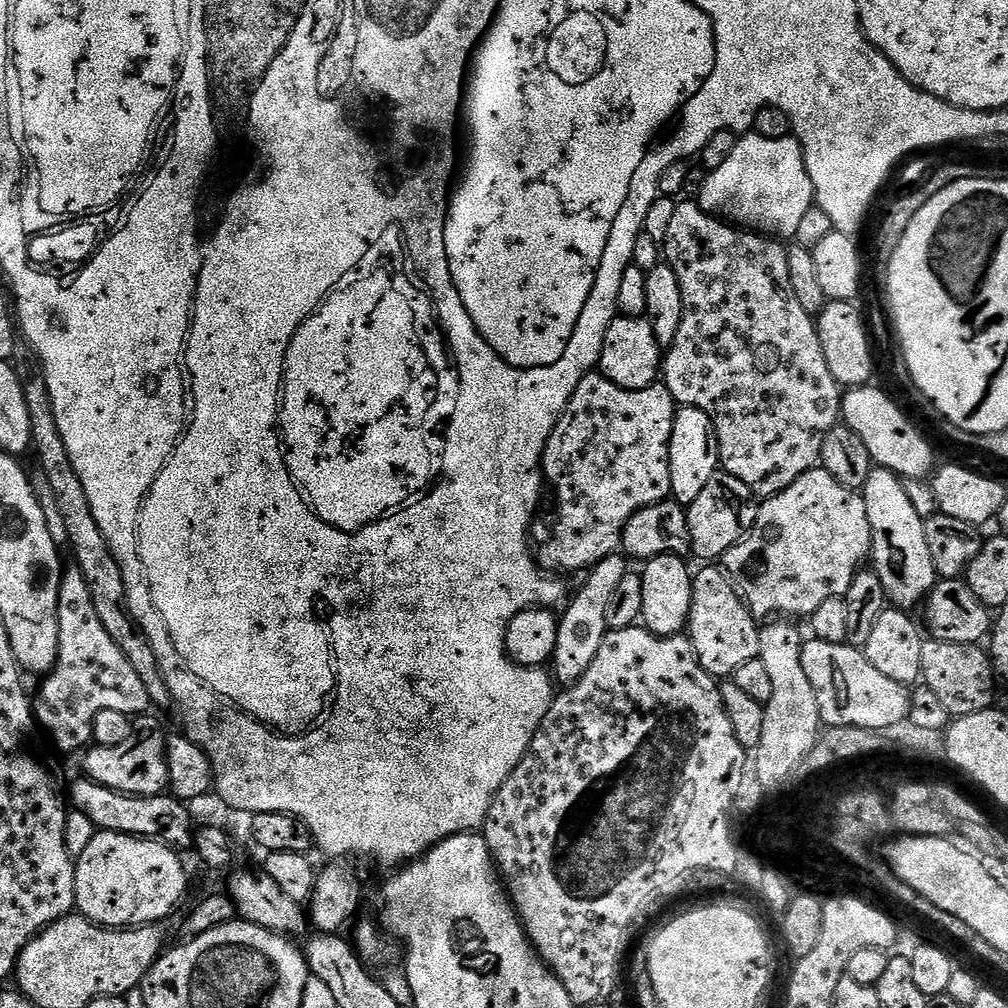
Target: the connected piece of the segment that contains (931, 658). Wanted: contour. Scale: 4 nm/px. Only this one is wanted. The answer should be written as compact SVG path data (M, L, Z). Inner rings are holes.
M925 639L922 646L923 687L934 690L948 712L953 716L969 716L993 707L996 701L998 677L992 666L992 657L983 652L980 644L963 644L962 642L942 642Z

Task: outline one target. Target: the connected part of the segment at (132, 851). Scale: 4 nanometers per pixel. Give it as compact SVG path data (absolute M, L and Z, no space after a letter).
M97 831L96 836L82 850L76 862L76 908L104 928L139 928L141 924L158 924L167 921L167 916L180 904L188 892L188 872L179 860L177 849L168 847L163 840L143 836L131 836L125 832Z

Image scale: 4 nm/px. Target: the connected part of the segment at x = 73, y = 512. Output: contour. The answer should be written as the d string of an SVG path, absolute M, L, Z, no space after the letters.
M27 346L17 347L14 367L20 379L22 394L26 398L26 410L30 410L32 448L34 453L36 452L37 458L40 459L38 468L45 472L51 489L54 490L54 495L58 500L59 511L63 515L63 521L69 534L67 547L70 551L72 550L72 554L76 558L74 560L75 565L82 570L82 574L90 586L90 594L94 598L94 608L98 610L98 616L102 618L102 624L109 631L110 638L114 638L114 642L118 642L118 646L122 646L122 654L126 654L126 658L130 658L130 666L134 666L134 670L138 670L138 678L142 678L142 686L146 686L146 694L149 701L155 707L156 704L160 708L169 707L172 704L172 695L170 690L166 690L166 682L158 670L158 658L154 658L154 649L150 647L150 642L146 642L146 634L142 634L142 630L134 622L134 618L130 614L128 603L126 602L126 582L122 582L122 570L118 570L118 562L114 562L114 554L110 554L110 546L106 546L106 538L102 538L102 529L98 527L98 522L94 522L94 510L90 510L90 498L86 498L86 490L82 486L82 478L78 474L78 470L74 470L74 462L70 462L70 454L66 450L66 442L62 442L62 434L58 430L58 422L54 418L54 406L50 398L50 390L46 386L44 367L40 365L40 357L37 356L33 348Z

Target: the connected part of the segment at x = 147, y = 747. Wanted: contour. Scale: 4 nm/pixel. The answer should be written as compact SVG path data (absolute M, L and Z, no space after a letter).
M137 727L132 736L118 746L89 747L83 753L83 775L96 784L113 788L115 792L125 792L128 796L159 796L168 788L167 749L166 732L162 729Z

